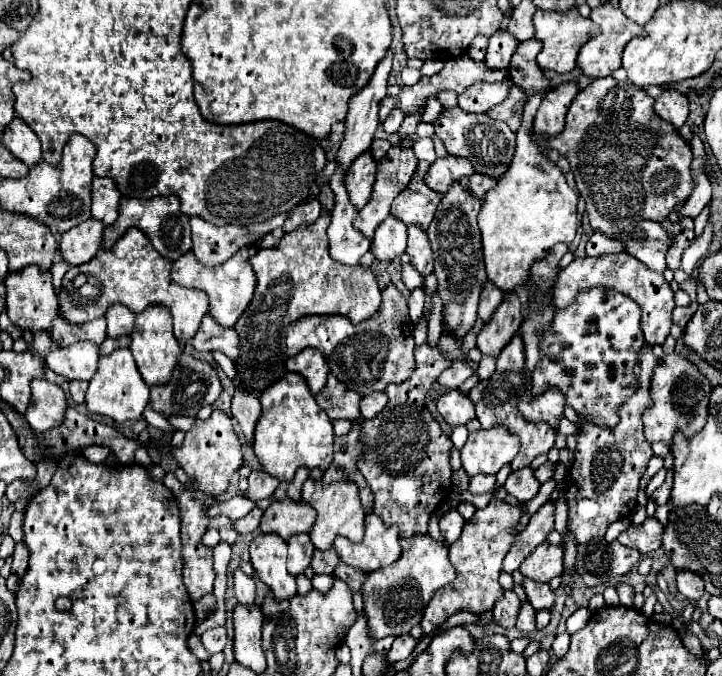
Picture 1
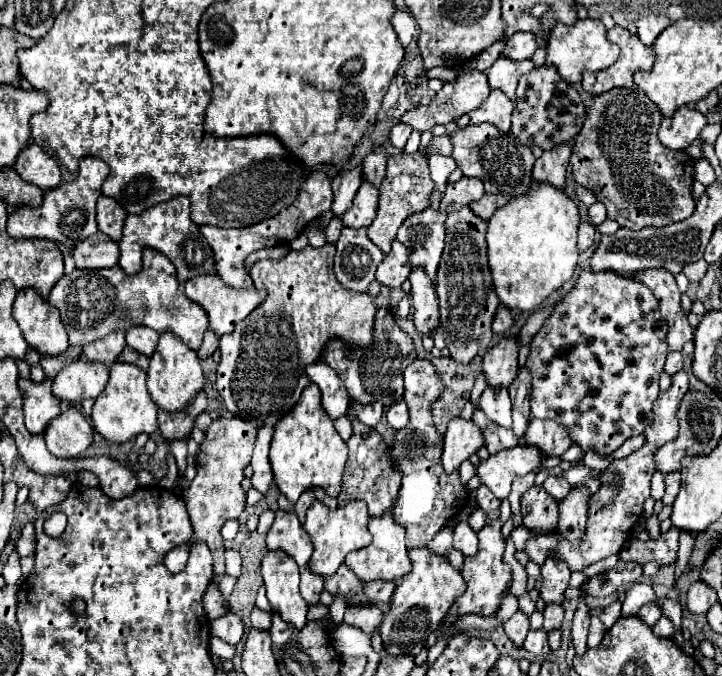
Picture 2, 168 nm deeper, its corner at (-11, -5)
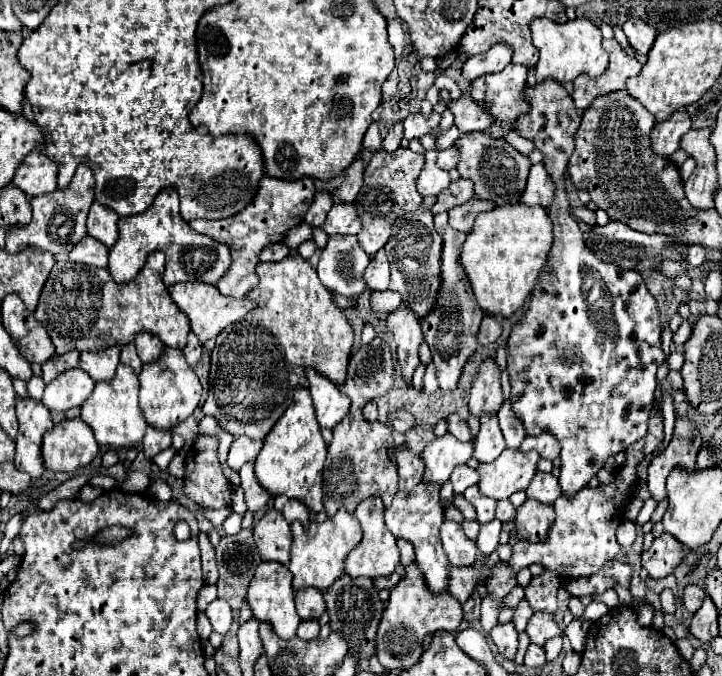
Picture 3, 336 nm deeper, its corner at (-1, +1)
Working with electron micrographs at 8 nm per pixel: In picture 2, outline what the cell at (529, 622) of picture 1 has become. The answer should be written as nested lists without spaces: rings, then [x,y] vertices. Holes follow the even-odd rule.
[[[540,628],[540,630],[530,630],[524,642],[524,648],[528,652],[532,652],[534,656],[538,656],[540,660],[546,658],[550,654],[550,646],[548,646],[548,634]]]

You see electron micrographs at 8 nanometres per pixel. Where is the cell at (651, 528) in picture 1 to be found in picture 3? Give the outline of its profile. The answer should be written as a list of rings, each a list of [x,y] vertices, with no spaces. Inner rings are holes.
[[[662,534],[660,538],[654,538],[648,552],[642,554],[642,566],[648,570],[648,576],[654,580],[670,576],[676,566],[684,560],[686,548],[676,542],[674,536]]]

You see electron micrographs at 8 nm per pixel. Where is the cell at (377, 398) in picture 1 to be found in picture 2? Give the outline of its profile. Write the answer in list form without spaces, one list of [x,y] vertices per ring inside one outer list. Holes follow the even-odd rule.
[[[398,400],[396,404],[392,404],[386,412],[386,418],[392,428],[402,430],[408,424],[408,406],[404,404],[404,400]]]

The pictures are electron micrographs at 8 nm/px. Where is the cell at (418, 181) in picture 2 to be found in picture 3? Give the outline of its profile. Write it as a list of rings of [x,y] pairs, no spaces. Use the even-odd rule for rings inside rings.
[[[398,148],[394,154],[388,154],[386,150],[376,150],[372,160],[368,162],[364,170],[364,184],[354,200],[354,206],[358,218],[362,220],[358,242],[362,244],[362,250],[370,258],[388,242],[392,224],[402,214],[418,210],[418,206],[422,204],[422,196],[416,190],[416,178],[422,168],[424,168],[424,158],[414,154],[410,148]]]

